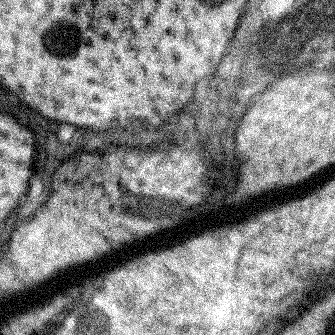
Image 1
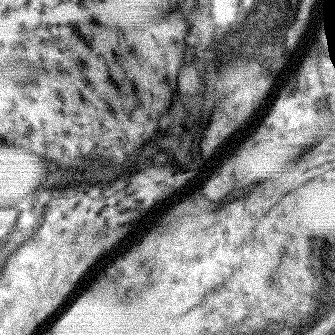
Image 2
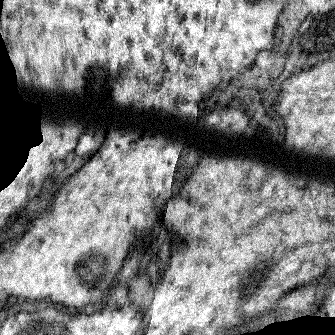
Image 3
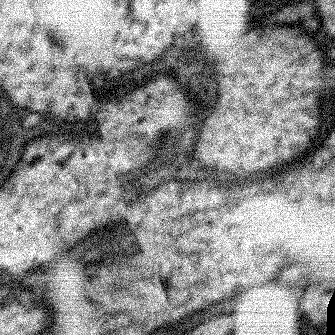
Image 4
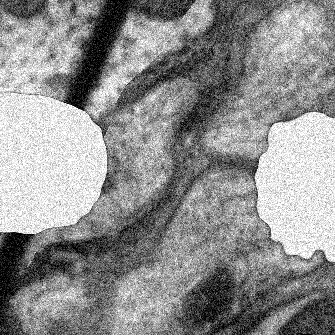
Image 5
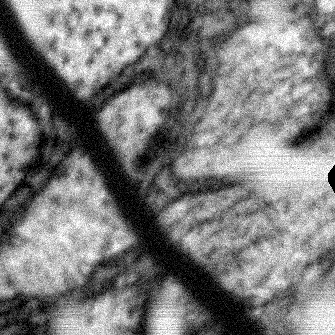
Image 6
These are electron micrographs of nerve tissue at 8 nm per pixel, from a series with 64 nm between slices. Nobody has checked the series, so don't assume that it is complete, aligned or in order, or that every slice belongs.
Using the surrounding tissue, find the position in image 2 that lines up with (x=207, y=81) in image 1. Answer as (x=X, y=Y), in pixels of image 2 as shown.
(x=170, y=101)

